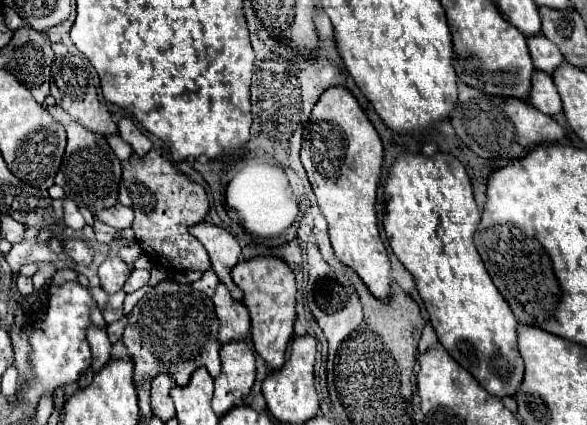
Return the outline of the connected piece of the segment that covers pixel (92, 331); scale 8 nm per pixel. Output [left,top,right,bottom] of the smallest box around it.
[87,326,111,372]

